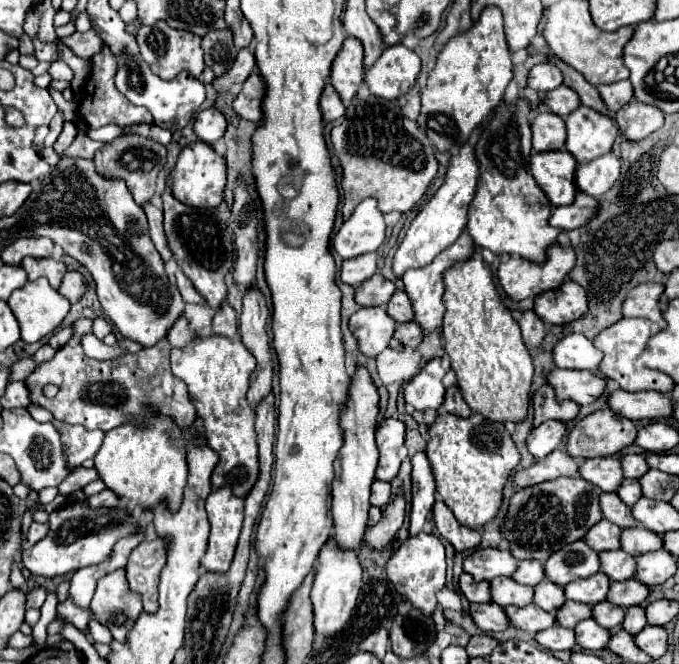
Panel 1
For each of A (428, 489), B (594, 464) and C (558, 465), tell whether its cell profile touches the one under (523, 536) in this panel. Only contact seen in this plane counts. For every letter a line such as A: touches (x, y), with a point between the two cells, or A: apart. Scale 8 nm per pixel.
A: apart
B: touches (591, 482)
C: touches (547, 481)

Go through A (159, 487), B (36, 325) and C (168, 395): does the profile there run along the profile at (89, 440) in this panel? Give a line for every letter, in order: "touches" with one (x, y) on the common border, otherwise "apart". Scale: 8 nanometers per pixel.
A: touches (99, 446)
B: apart
C: touches (79, 425)

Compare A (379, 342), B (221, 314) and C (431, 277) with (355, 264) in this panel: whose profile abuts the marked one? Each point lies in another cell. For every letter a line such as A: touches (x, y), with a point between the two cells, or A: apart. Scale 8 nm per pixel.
A: apart
B: apart
C: apart

